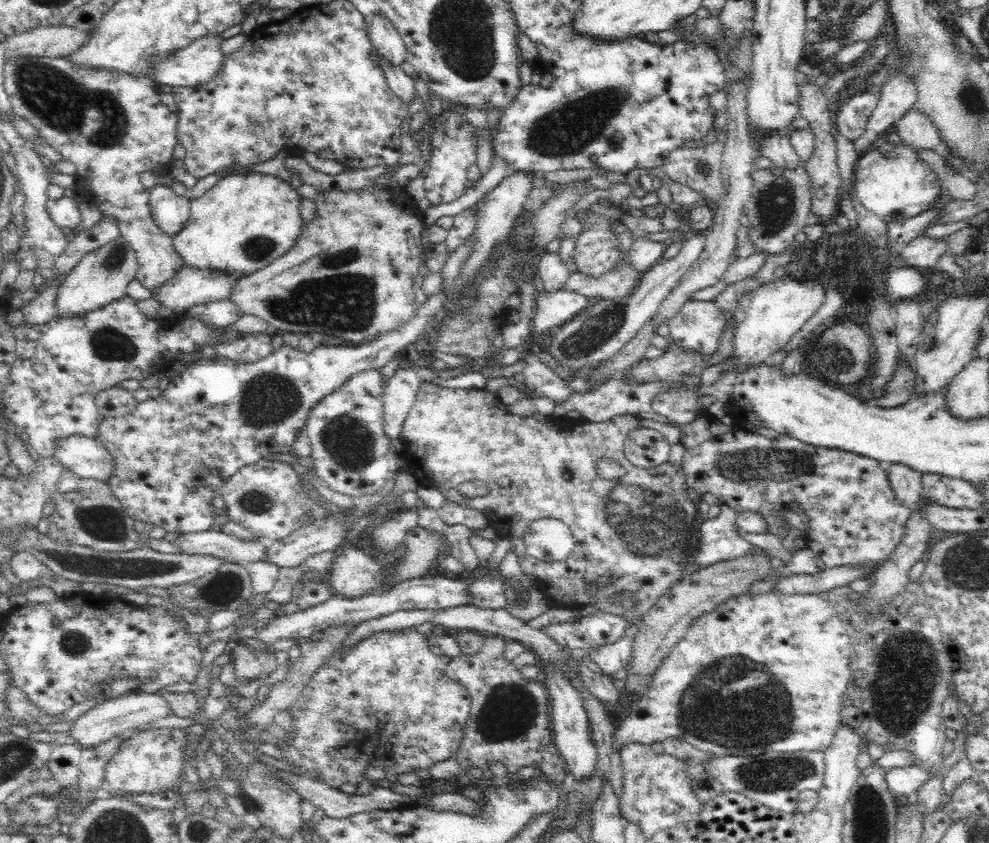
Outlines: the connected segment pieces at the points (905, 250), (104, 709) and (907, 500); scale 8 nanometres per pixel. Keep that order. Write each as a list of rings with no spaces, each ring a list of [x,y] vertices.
[[[920,235],[899,248],[899,253],[906,260],[908,267],[932,270],[936,266],[938,258],[942,254],[947,254],[948,250],[947,236],[926,237]]]
[[[160,692],[130,693],[129,695],[107,699],[92,707],[72,724],[68,735],[74,739],[74,744],[78,743],[78,746],[93,747],[101,742],[106,742],[116,735],[126,736],[135,730],[144,728],[145,724],[150,724],[150,722],[154,722],[158,718],[172,715],[172,707],[160,695]]]
[[[892,464],[887,470],[887,478],[902,505],[910,506],[921,498],[922,473],[904,464]]]

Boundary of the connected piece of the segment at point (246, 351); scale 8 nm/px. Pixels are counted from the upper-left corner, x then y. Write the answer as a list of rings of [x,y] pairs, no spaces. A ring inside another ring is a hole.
[[[272,331],[244,334],[216,345],[216,356],[241,363],[254,363],[272,353]]]

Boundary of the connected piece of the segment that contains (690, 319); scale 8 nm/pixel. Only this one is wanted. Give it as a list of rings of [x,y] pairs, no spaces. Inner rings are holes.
[[[689,299],[669,321],[670,338],[682,350],[711,357],[717,352],[726,318],[713,301]]]

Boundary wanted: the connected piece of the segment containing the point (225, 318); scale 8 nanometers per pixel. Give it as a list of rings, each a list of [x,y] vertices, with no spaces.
[[[232,299],[195,304],[188,310],[198,321],[214,324],[217,327],[228,327],[229,324],[236,323],[244,315]]]

